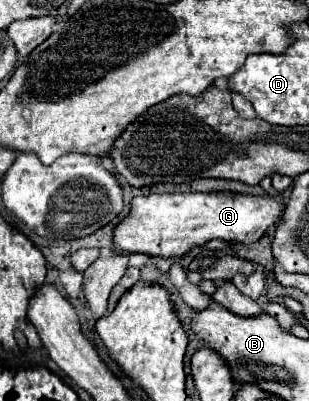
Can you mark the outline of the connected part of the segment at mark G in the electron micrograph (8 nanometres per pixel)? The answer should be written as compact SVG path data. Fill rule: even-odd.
M149 194L133 198L131 214L115 228L113 242L123 252L147 252L159 258L185 256L193 246L203 246L213 238L225 242L253 244L281 222L285 204L281 194Z

